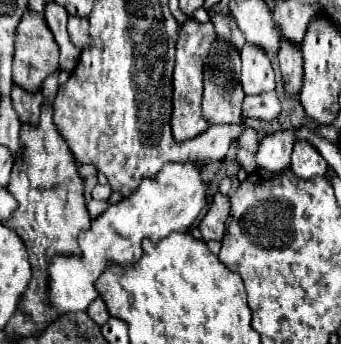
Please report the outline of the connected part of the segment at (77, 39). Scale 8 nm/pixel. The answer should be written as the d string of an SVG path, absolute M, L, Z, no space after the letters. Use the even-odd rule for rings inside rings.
M70 17L68 19L68 35L70 41L84 49L90 45L90 37L88 37L88 19L80 19L80 17Z

